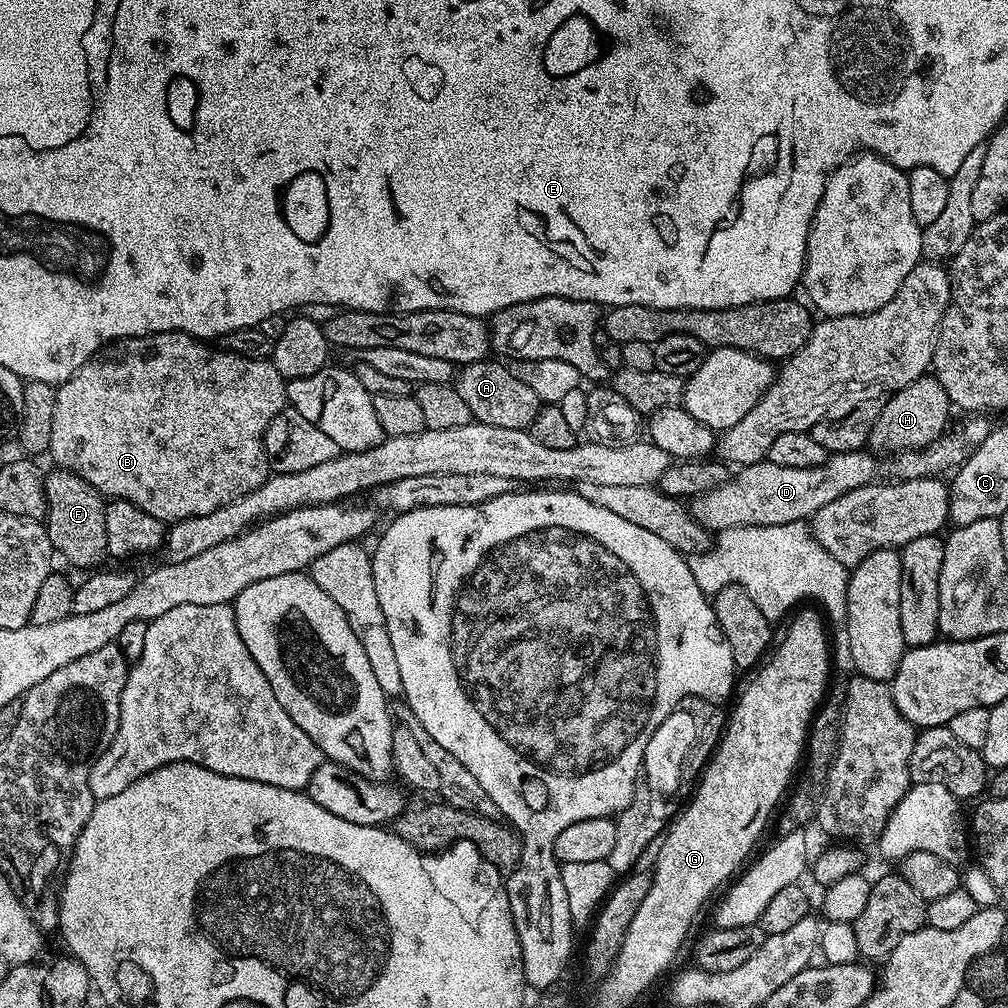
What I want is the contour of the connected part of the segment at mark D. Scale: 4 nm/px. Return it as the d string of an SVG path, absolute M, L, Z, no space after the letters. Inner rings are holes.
M972 414L951 430L945 431L944 435L927 444L925 448L905 448L903 450L893 451L885 460L879 460L877 453L872 450L861 450L859 452L838 452L829 455L826 462L818 466L778 466L772 464L767 458L758 464L746 464L739 469L740 472L733 475L721 488L715 488L709 492L703 492L702 495L695 497L691 501L690 511L695 516L699 524L704 525L709 530L723 530L726 528L741 528L742 526L778 526L786 522L798 522L799 520L807 521L815 516L822 506L827 506L829 502L834 502L834 498L842 498L855 488L861 488L867 484L877 482L892 482L897 480L917 480L934 476L943 477L943 472L951 473L953 470L966 463L972 457L972 451L975 450L981 442L988 437L990 431L989 417L984 414Z

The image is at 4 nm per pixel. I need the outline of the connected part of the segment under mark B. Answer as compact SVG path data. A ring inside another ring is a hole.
M185 332L128 336L125 340L113 340L111 344L105 344L71 378L56 388L54 430L50 430L48 452L50 457L52 456L53 465L67 468L69 472L77 472L83 480L90 482L90 486L94 486L101 496L130 502L159 520L175 522L195 516L209 516L214 510L225 508L232 500L253 492L268 479L270 469L264 453L264 435L270 422L274 422L274 418L286 406L287 399L286 381L269 361L242 358L238 354L223 351L211 343L198 340L195 336L187 336Z

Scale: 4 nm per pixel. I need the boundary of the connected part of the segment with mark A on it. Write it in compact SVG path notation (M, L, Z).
M487 358L463 365L459 369L460 381L455 381L454 387L462 394L466 406L470 406L473 421L490 426L502 426L502 430L531 429L536 415L540 413L542 402L526 382L517 376L511 367L495 364L495 359Z

